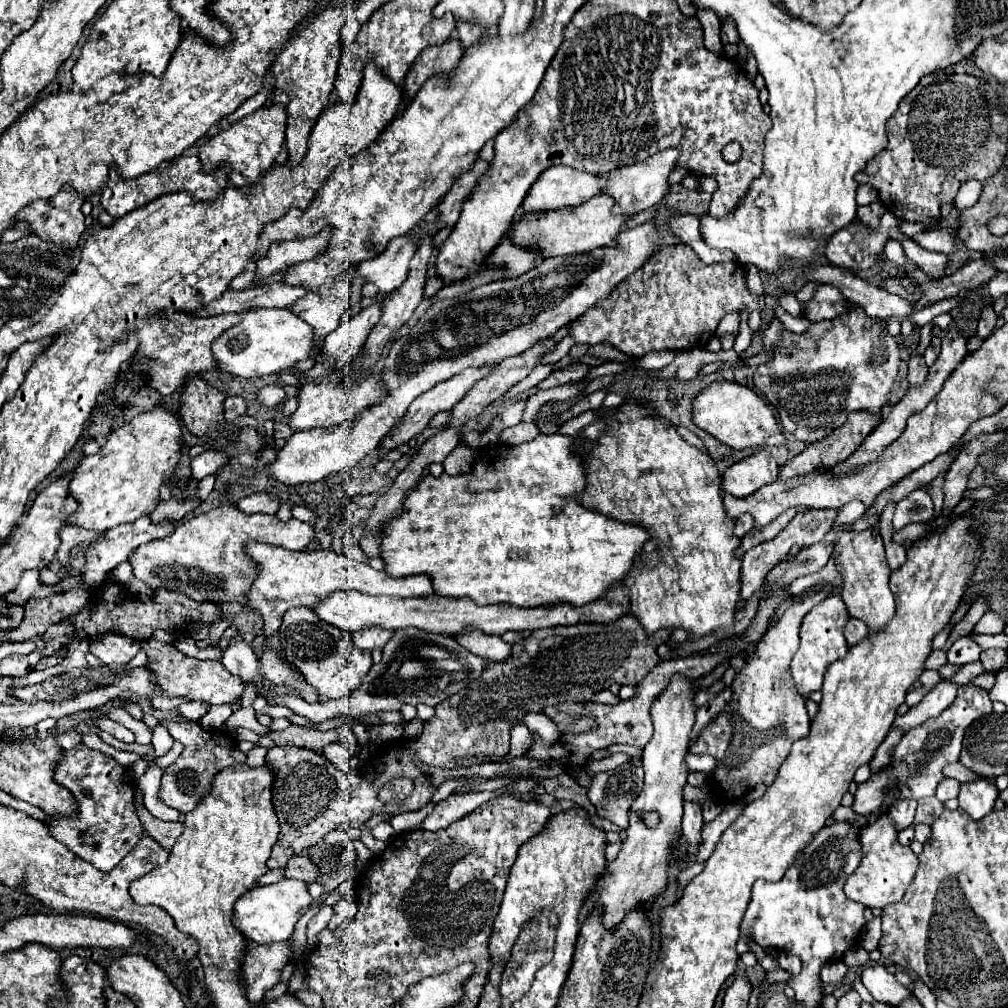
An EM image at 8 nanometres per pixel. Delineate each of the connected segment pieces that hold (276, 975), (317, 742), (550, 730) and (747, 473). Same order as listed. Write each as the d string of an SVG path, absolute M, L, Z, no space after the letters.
M292 943L282 945L252 945L244 957L244 981L248 985L246 995L258 1003L264 993L280 983L280 973L294 957Z
M292 725L292 727L284 729L284 731L268 731L258 741L266 749L280 747L280 745L292 745L292 747L302 747L302 749L314 749L314 751L318 751L324 745L338 741L338 729L322 733L322 731L316 731L316 729Z
M528 713L524 719L524 725L544 743L554 745L560 739L560 731L552 727L552 719L544 713Z
M756 451L750 457L734 463L722 475L724 493L734 497L746 497L760 487L774 483L778 477L778 463L766 451Z

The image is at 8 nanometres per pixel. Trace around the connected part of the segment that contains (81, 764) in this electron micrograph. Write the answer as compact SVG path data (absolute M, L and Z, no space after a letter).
M80 747L66 753L66 757L56 769L56 781L60 785L66 785L74 793L74 797L80 801L78 803L80 813L76 819L70 819L70 821L52 817L48 827L54 839L64 843L78 857L90 861L100 871L114 869L144 835L142 823L134 807L136 781L134 781L132 769L122 767L116 759L100 751Z

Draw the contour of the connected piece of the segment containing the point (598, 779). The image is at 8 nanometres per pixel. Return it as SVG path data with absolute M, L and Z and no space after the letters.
M630 761L612 771L596 773L588 789L588 799L600 817L610 819L618 827L628 827L628 811L634 797L642 791L642 777L642 767Z

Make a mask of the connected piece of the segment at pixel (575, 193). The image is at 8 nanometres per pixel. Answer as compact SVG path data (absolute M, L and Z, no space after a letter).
M572 167L546 169L542 177L532 185L530 195L526 195L526 211L538 209L562 209L568 205L580 205L600 195L608 185L600 175L588 171L578 171Z

